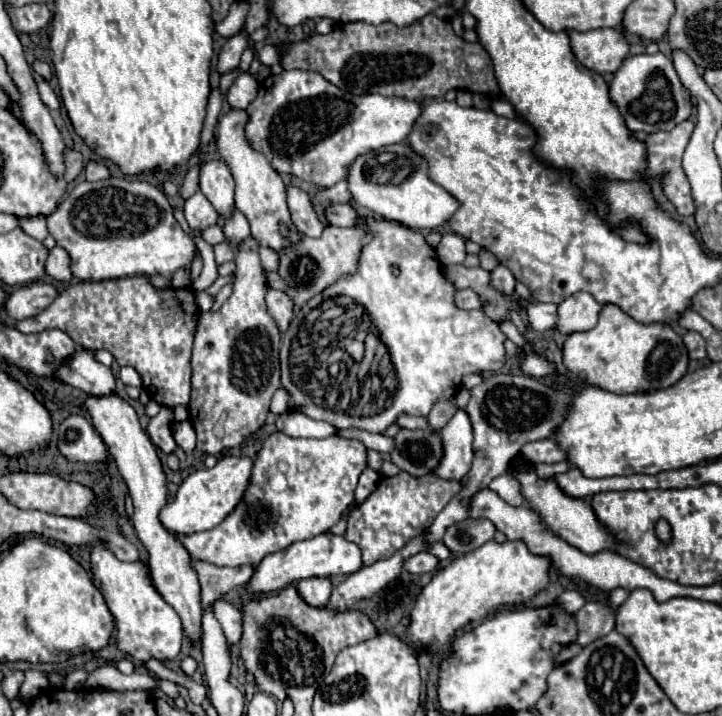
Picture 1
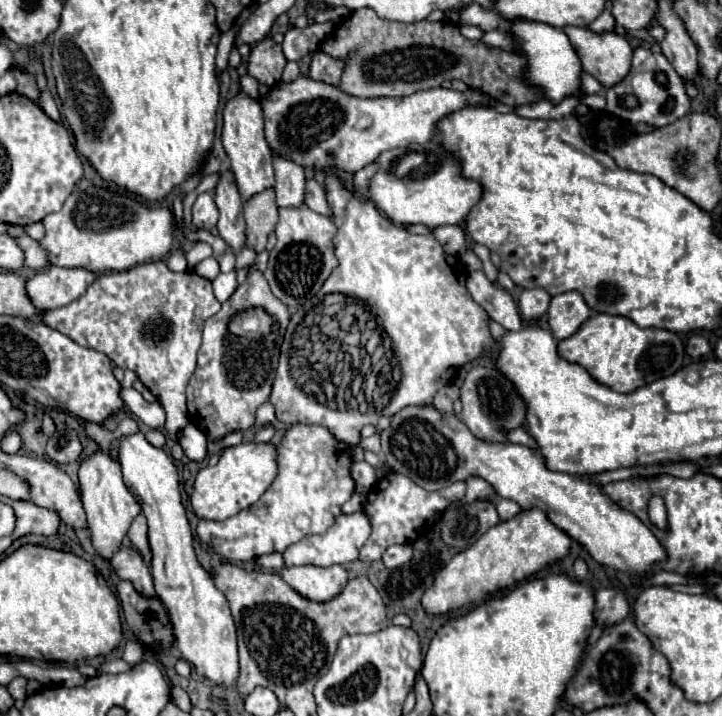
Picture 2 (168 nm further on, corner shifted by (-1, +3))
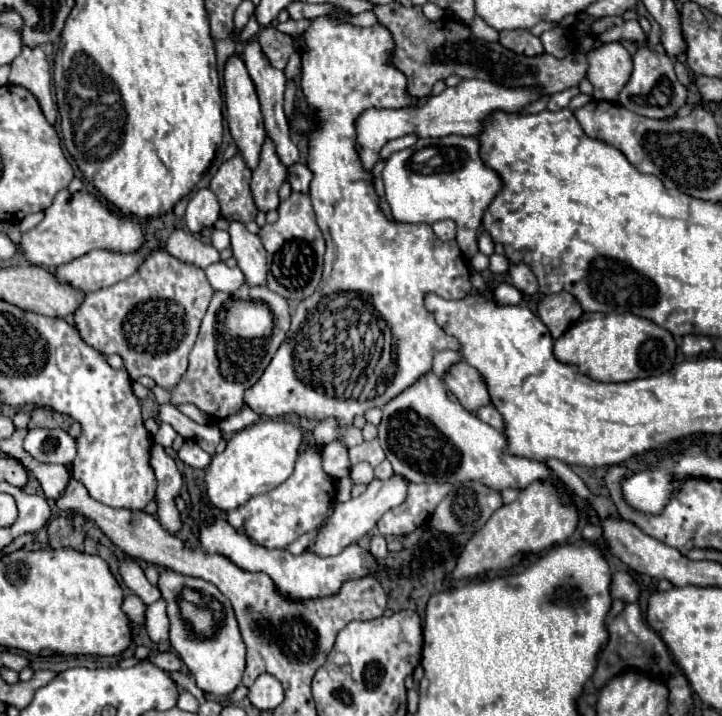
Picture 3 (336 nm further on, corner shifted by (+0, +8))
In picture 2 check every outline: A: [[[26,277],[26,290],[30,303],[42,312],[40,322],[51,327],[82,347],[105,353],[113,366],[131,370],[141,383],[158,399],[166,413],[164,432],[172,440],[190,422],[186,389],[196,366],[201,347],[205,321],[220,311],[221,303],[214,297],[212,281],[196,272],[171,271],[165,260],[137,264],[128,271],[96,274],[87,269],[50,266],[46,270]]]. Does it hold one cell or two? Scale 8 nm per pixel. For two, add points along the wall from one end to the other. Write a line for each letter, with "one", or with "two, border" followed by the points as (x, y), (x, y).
A: two, border (98, 274), (80, 295), (62, 306), (47, 309), (43, 313)

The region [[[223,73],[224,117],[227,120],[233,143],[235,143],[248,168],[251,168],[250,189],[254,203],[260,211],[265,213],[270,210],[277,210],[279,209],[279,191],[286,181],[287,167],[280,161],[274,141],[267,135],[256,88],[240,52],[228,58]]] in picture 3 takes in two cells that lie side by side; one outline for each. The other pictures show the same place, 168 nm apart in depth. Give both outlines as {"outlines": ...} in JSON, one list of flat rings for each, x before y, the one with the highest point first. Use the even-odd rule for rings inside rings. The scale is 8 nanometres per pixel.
{"outlines":[[[240,52,228,58,223,73,224,89,222,93,224,99,224,117,227,120,233,143,235,143,248,168,254,169,259,162,262,144,264,144,267,132,264,127,261,104,257,96,256,88,254,87,254,82]],[[268,135,262,144,259,162,251,171,250,189,256,207,265,213,279,209,279,191,286,181,287,167,280,161,276,145]]]}

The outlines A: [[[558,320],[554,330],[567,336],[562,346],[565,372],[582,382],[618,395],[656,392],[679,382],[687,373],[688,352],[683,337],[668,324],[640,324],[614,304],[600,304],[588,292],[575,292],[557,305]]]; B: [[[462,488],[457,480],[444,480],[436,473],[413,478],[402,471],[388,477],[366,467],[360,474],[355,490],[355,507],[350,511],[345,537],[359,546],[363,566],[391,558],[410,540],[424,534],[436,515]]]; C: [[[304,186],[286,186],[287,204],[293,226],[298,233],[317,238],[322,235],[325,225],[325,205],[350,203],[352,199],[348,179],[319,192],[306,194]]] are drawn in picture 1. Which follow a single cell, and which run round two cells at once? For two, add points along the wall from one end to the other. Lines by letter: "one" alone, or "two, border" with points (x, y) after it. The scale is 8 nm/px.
A: two, border (603, 305), (597, 322), (590, 329), (576, 331), (567, 336)
B: two, border (381, 475), (372, 491), (355, 505)
C: two, border (312, 194), (312, 209), (324, 225)

